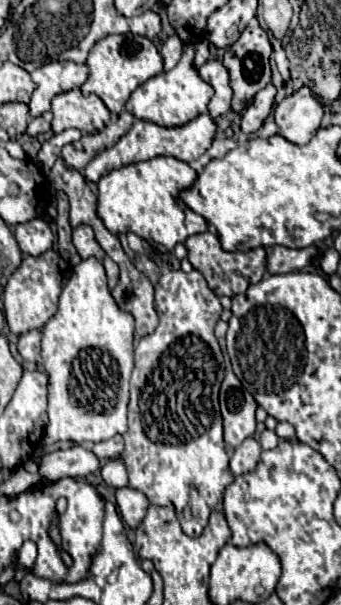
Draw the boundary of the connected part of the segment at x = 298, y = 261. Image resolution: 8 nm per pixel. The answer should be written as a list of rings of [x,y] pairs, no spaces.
[[[273,246],[269,250],[269,256],[267,256],[267,272],[269,274],[287,274],[293,270],[301,270],[311,262],[311,258],[315,254],[317,254],[315,246],[301,248],[301,250],[293,250],[293,248],[285,248],[285,246]]]

